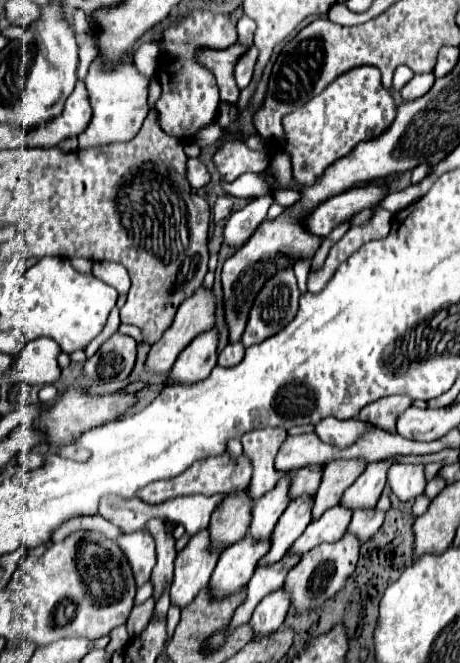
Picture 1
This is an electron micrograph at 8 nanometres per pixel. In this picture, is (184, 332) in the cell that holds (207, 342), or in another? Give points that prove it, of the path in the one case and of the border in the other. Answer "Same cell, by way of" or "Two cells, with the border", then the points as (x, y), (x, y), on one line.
Two cells, with the border (167, 376), (173, 364), (176, 364), (181, 352), (184, 352), (185, 348), (188, 348), (194, 339), (197, 339), (197, 336), (214, 327)

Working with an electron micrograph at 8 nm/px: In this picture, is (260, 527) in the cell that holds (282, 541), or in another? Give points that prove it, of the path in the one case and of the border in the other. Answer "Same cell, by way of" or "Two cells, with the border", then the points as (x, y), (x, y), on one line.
Two cells, with the border (271, 537), (273, 530), (276, 528), (278, 521), (281, 519), (281, 516), (285, 513), (285, 510), (289, 507), (289, 504), (292, 502), (292, 499)

